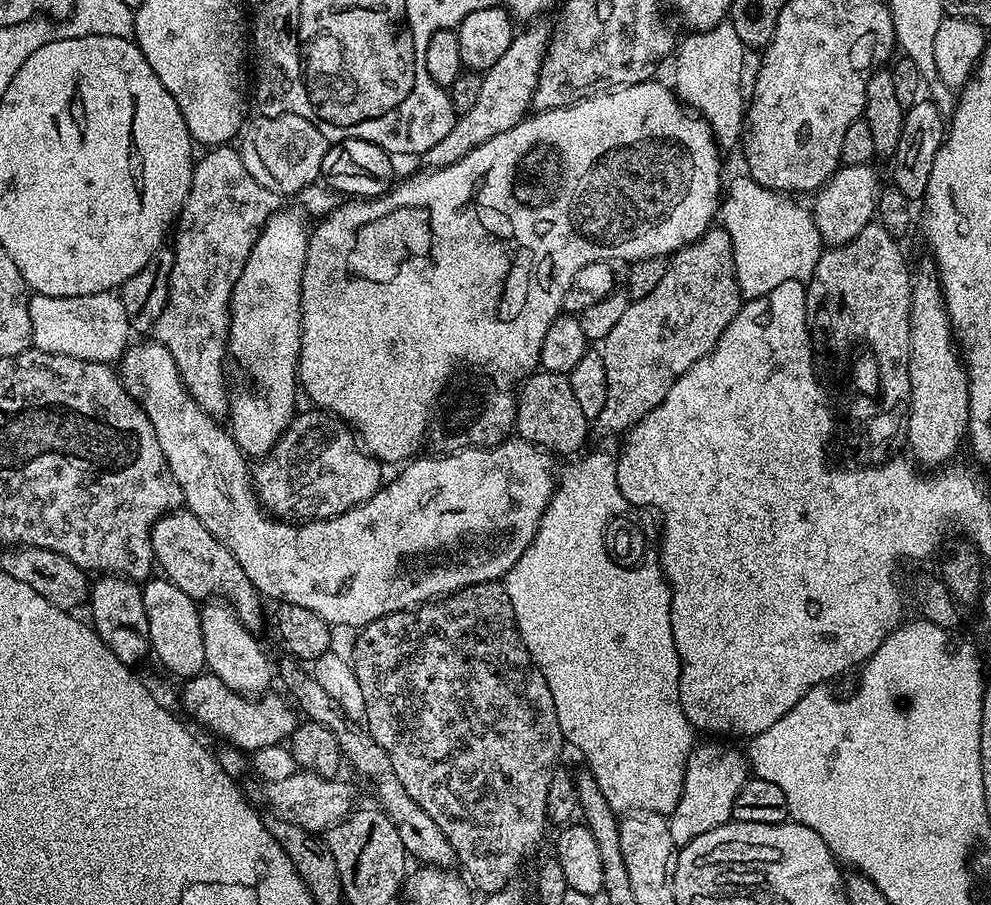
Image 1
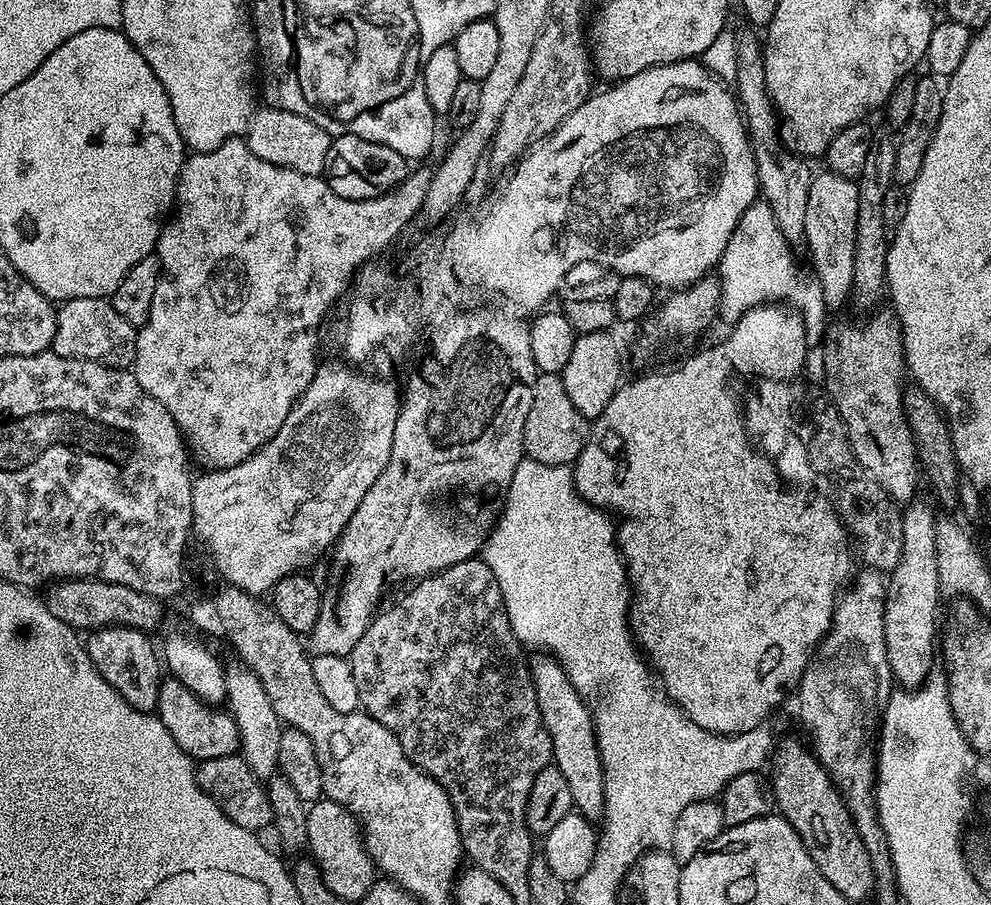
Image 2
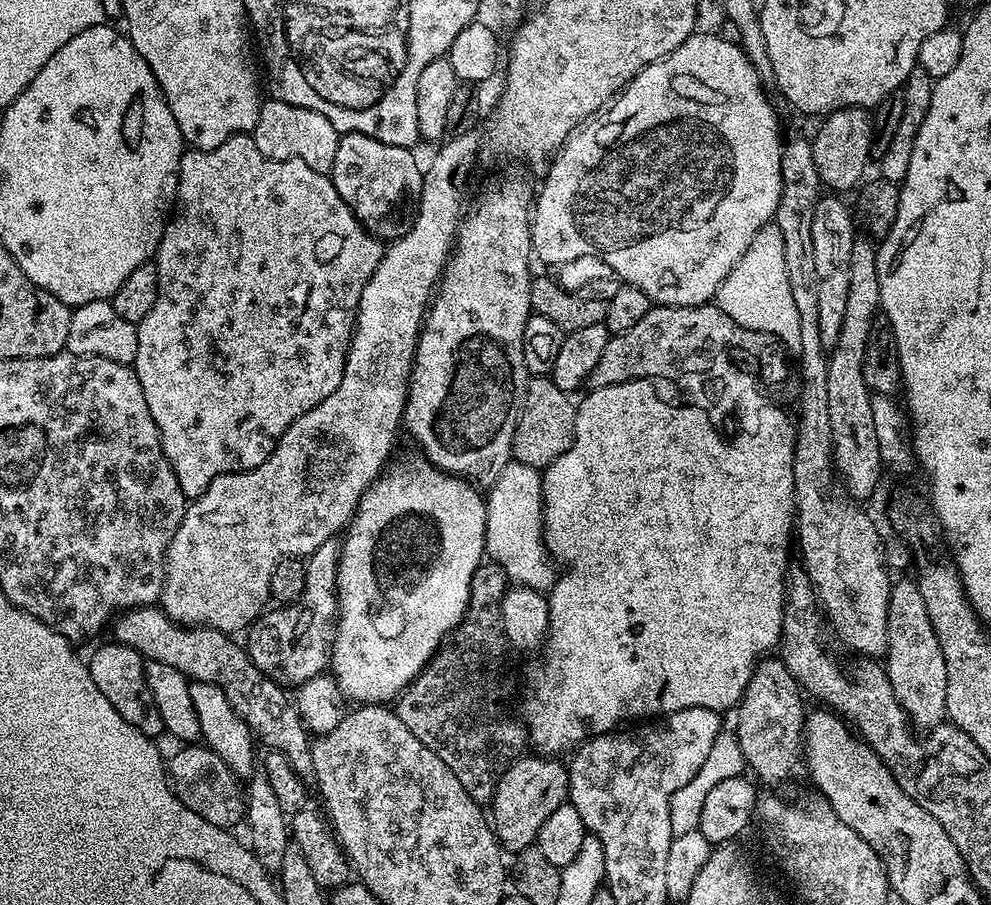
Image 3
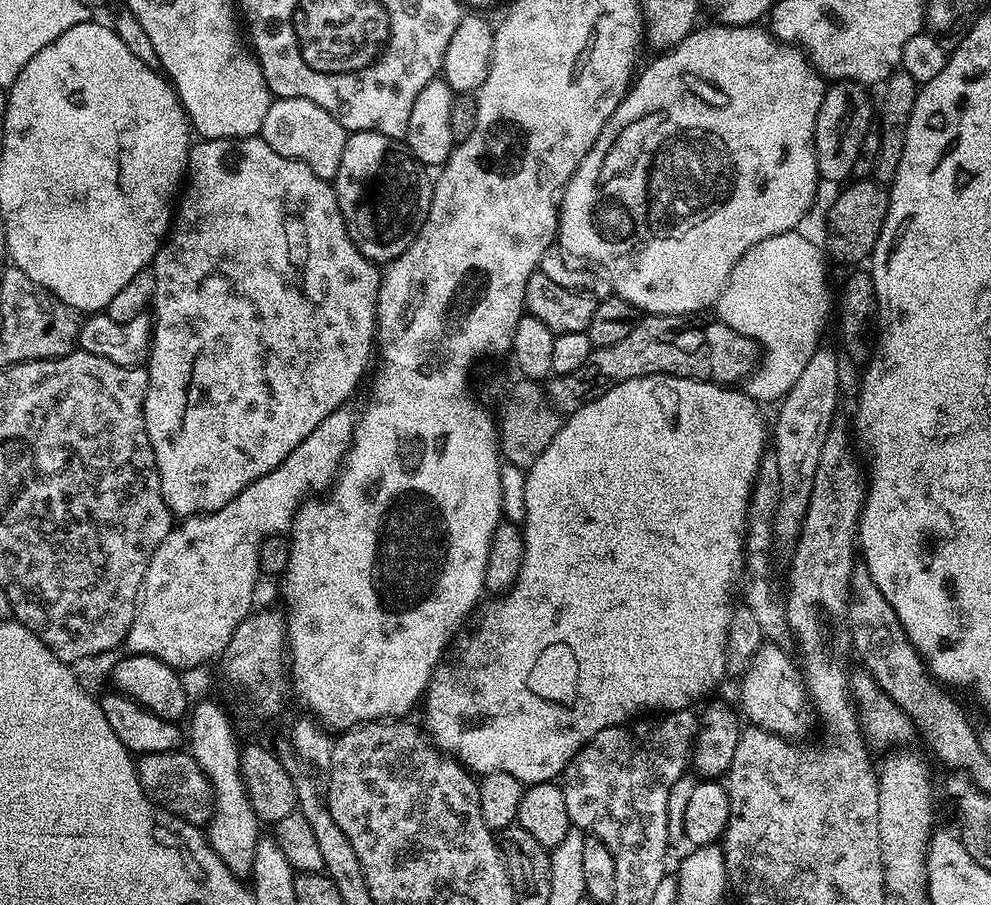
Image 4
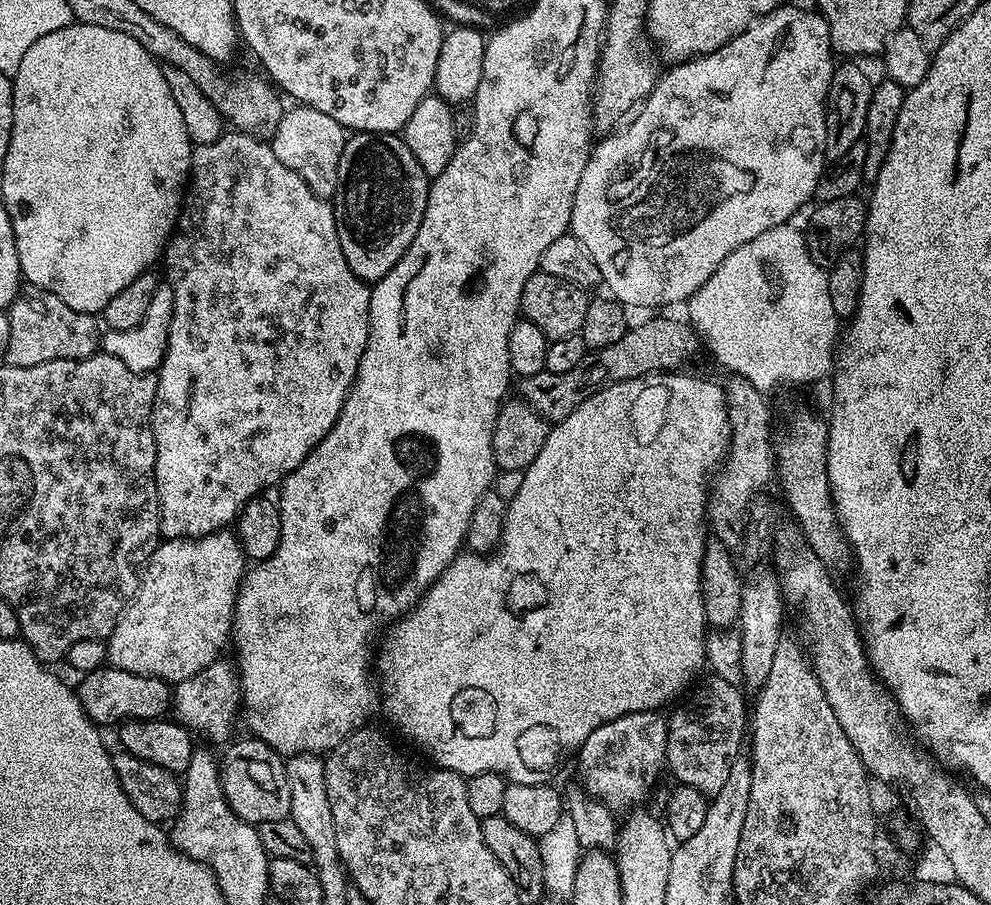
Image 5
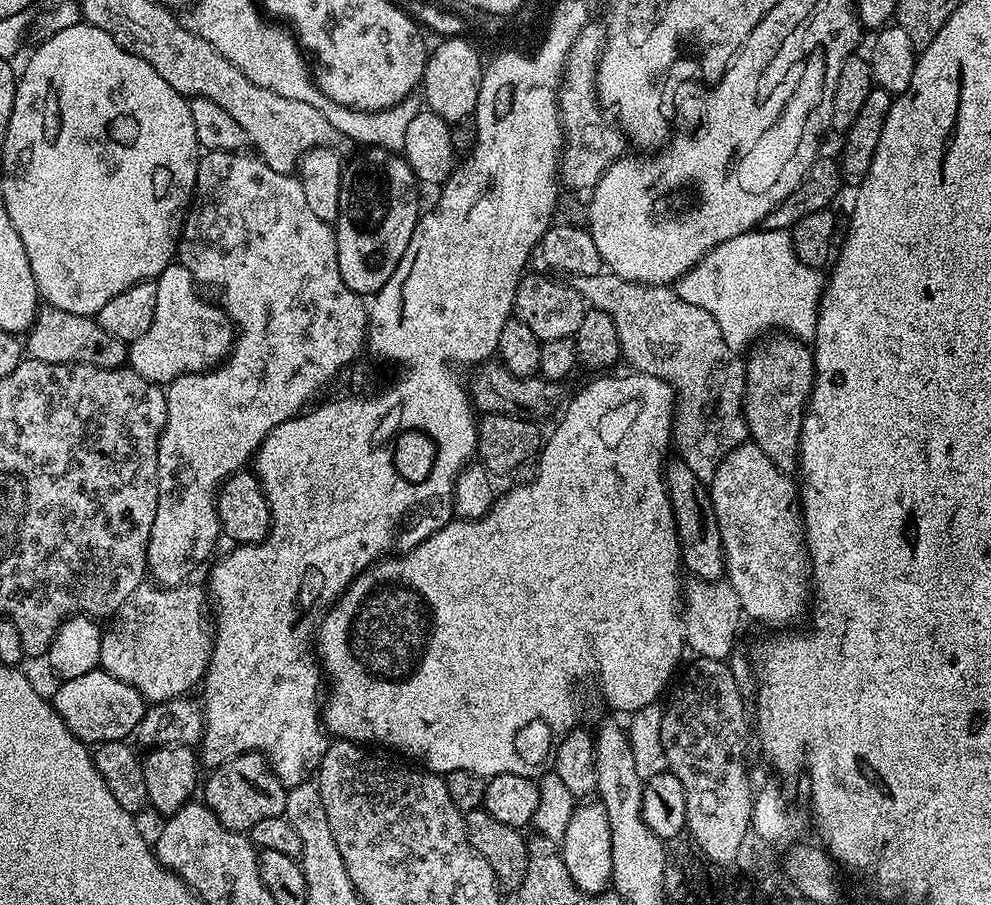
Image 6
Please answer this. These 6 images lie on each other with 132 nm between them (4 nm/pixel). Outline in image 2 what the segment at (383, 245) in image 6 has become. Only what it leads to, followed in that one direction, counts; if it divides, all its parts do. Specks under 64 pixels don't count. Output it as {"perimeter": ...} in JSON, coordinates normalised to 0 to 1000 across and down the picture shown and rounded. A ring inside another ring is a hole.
{"perimeter":[[[340,150],[329,170],[325,193],[337,214],[350,221],[372,221],[403,206],[412,196],[413,189],[413,178],[402,170],[402,166],[394,166],[394,161],[360,150]]]}

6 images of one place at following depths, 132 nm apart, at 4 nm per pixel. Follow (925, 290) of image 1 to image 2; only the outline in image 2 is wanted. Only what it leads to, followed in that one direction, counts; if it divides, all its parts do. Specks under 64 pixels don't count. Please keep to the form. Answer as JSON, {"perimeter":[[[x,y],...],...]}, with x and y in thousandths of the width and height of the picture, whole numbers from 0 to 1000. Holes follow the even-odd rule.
{"perimeter":[[[925,550],[911,562],[910,570],[910,610],[909,619],[903,629],[898,632],[894,641],[892,655],[892,699],[894,701],[894,723],[898,731],[903,755],[919,762],[927,760],[937,747],[941,746],[940,724],[946,724],[947,716],[940,710],[946,710],[945,678],[949,674],[951,660],[948,652],[947,617],[943,610],[943,577],[946,567],[940,567],[940,561],[931,550]]]}

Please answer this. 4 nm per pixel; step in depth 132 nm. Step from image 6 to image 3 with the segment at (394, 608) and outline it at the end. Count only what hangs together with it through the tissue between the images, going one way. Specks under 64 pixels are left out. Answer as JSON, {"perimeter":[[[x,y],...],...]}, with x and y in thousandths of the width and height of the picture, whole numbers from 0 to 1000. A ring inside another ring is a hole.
{"perimeter":[[[637,420],[596,430],[592,434],[594,438],[581,446],[579,488],[575,497],[571,497],[571,502],[564,504],[547,522],[549,602],[558,620],[566,629],[573,629],[562,635],[560,645],[552,655],[553,706],[548,717],[549,730],[537,747],[537,766],[530,771],[527,786],[536,825],[545,833],[572,832],[596,814],[619,808],[625,796],[638,798],[643,793],[665,793],[693,782],[734,788],[734,782],[739,785],[746,779],[759,743],[774,722],[771,719],[782,717],[787,709],[791,686],[791,648],[797,627],[795,600],[801,597],[800,562],[788,556],[784,556],[783,561],[774,561],[735,539],[731,531],[731,495],[725,490],[725,484],[718,482],[718,473],[712,471],[714,461],[704,460],[702,455],[686,455],[680,444],[674,443],[673,446],[662,434],[662,427],[657,420]]]}

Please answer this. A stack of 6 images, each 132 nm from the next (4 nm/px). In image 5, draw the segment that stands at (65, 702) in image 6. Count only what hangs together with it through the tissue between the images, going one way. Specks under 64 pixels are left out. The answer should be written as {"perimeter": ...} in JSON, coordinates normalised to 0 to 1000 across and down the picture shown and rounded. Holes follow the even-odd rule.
{"perimeter":[[[106,736],[96,738],[82,751],[85,752],[79,759],[81,779],[98,802],[120,802],[127,796],[159,796],[171,786],[174,776],[174,760],[170,752],[154,747],[131,745],[127,740]]]}

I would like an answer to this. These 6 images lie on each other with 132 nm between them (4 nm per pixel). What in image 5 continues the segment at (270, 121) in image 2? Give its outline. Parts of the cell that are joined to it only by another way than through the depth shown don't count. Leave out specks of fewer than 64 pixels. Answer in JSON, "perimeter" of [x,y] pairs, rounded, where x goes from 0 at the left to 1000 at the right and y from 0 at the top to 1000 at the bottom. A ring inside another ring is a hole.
{"perimeter":[[[310,117],[295,118],[288,123],[281,135],[279,146],[272,152],[276,175],[281,175],[285,183],[293,183],[293,188],[305,196],[309,206],[313,206],[319,217],[334,222],[341,206],[341,179],[345,175],[349,143],[337,135],[337,130],[321,122]]]}

